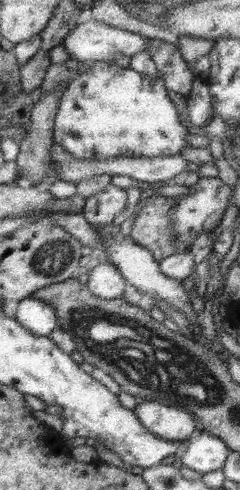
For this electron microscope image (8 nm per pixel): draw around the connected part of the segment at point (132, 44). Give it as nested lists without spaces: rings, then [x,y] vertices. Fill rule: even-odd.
[[[87,19],[75,27],[62,45],[80,62],[111,61],[117,53],[133,57],[148,51],[152,39]]]

